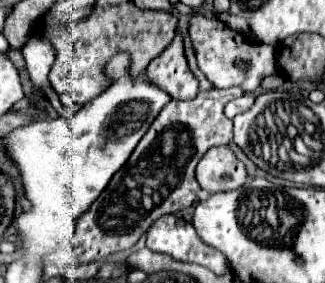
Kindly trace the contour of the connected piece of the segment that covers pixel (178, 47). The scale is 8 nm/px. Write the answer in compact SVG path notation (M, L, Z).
M180 30L176 34L176 38L170 42L170 46L148 64L146 76L152 84L160 86L176 100L196 98L200 88L198 88L196 76L188 68Z

